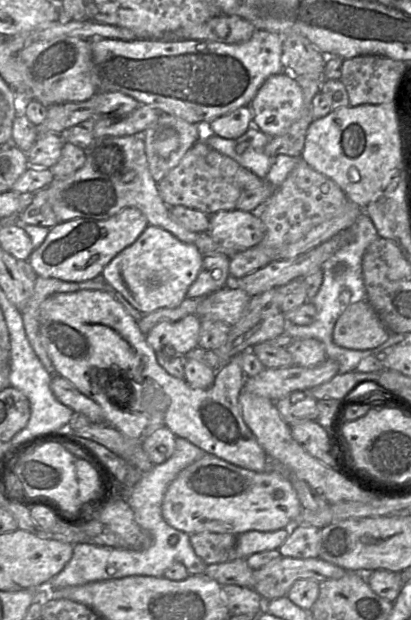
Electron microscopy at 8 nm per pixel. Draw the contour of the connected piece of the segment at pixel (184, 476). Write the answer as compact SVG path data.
M208 453L177 475L162 503L162 515L167 524L189 535L214 532L238 536L251 530L276 531L290 528L301 511L295 489L278 472L254 472Z

